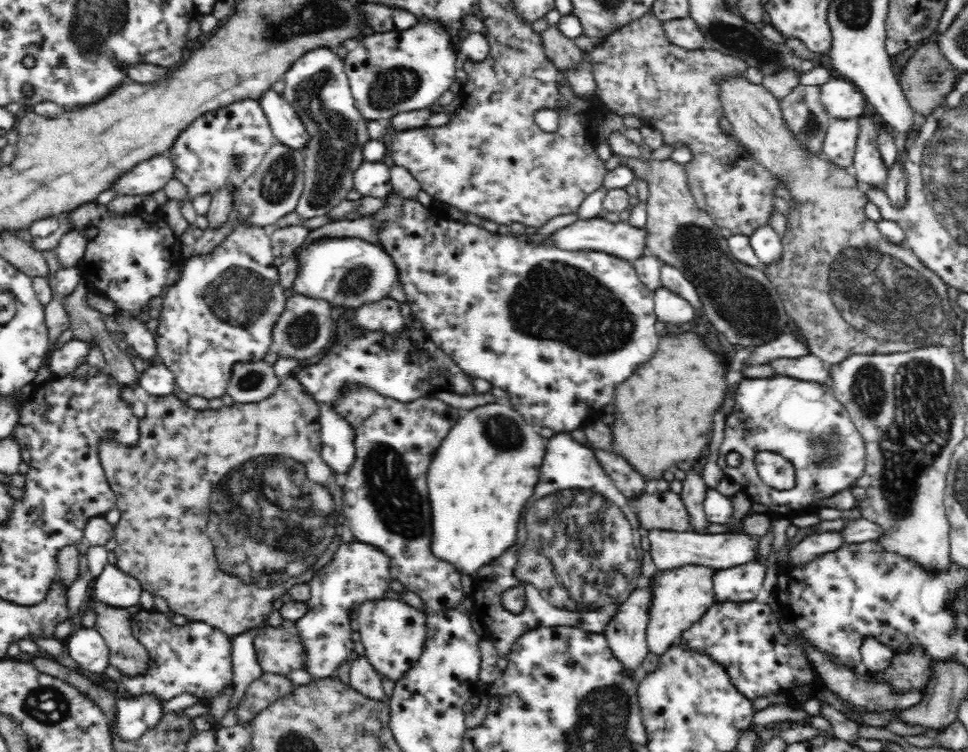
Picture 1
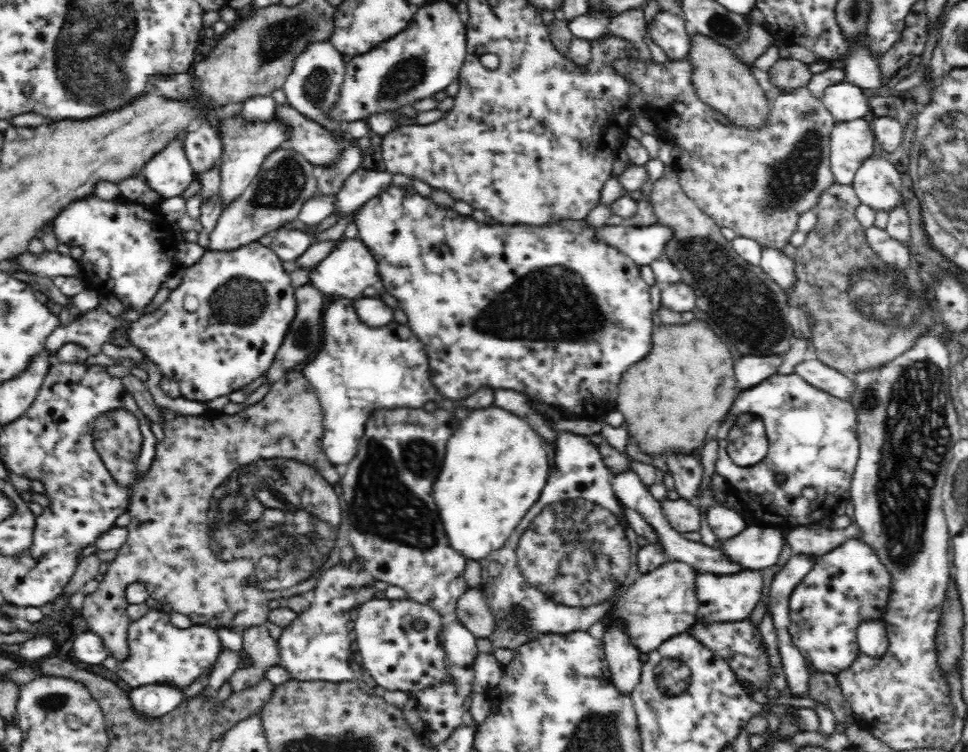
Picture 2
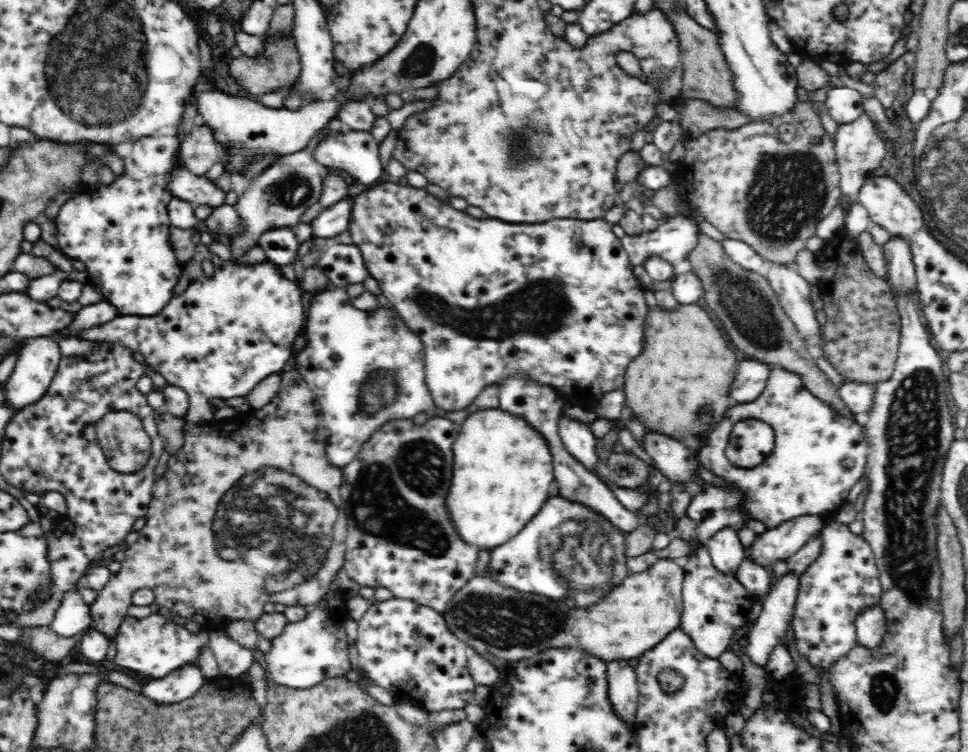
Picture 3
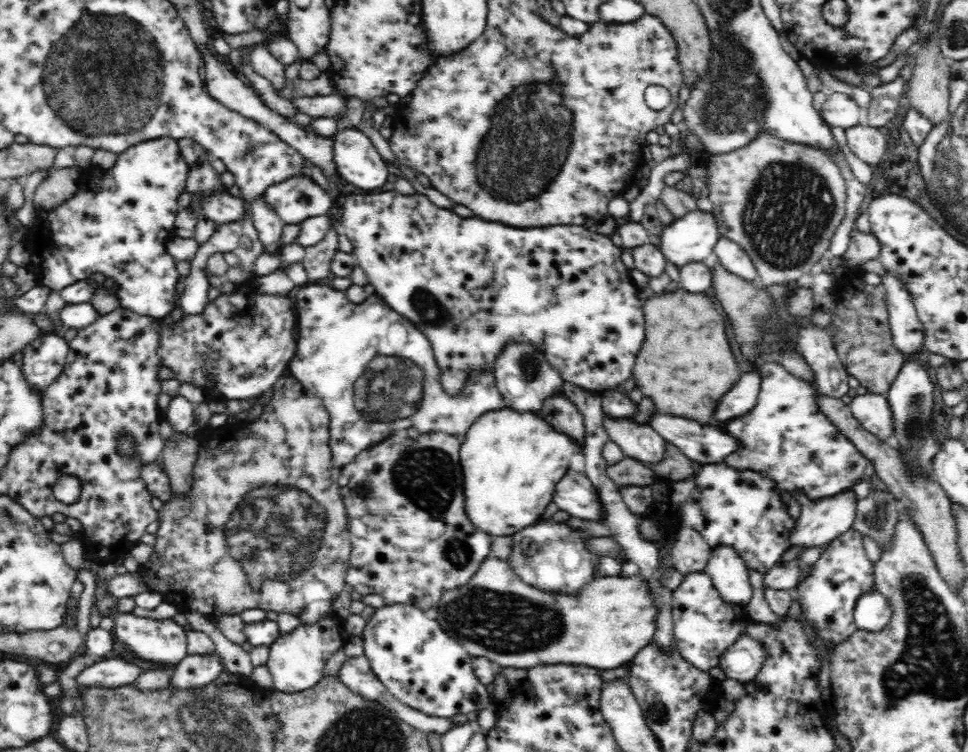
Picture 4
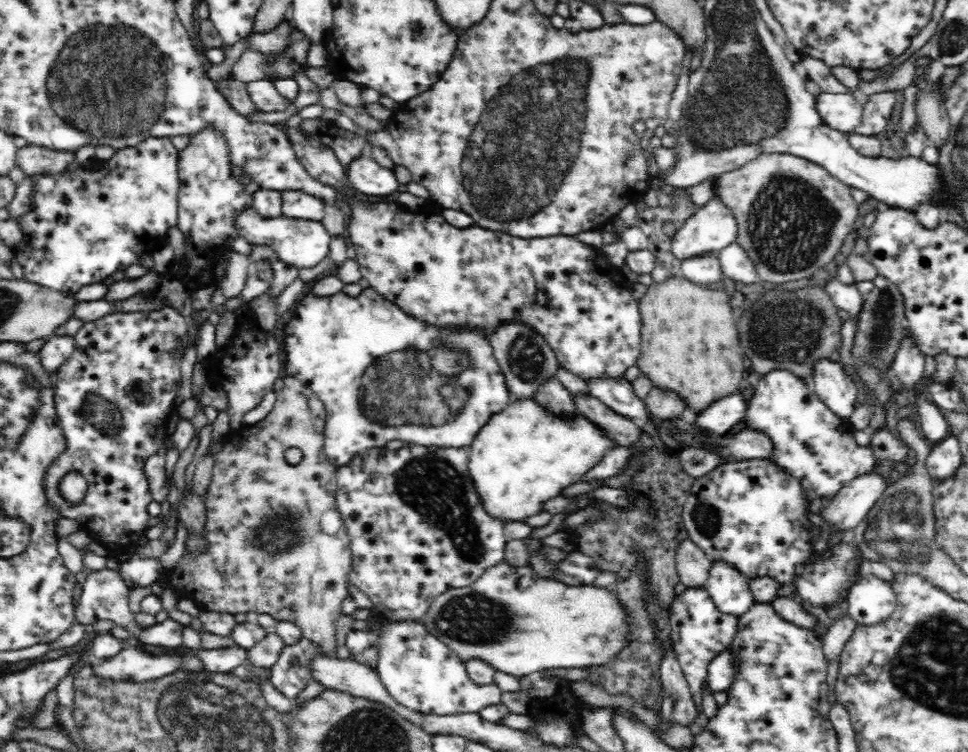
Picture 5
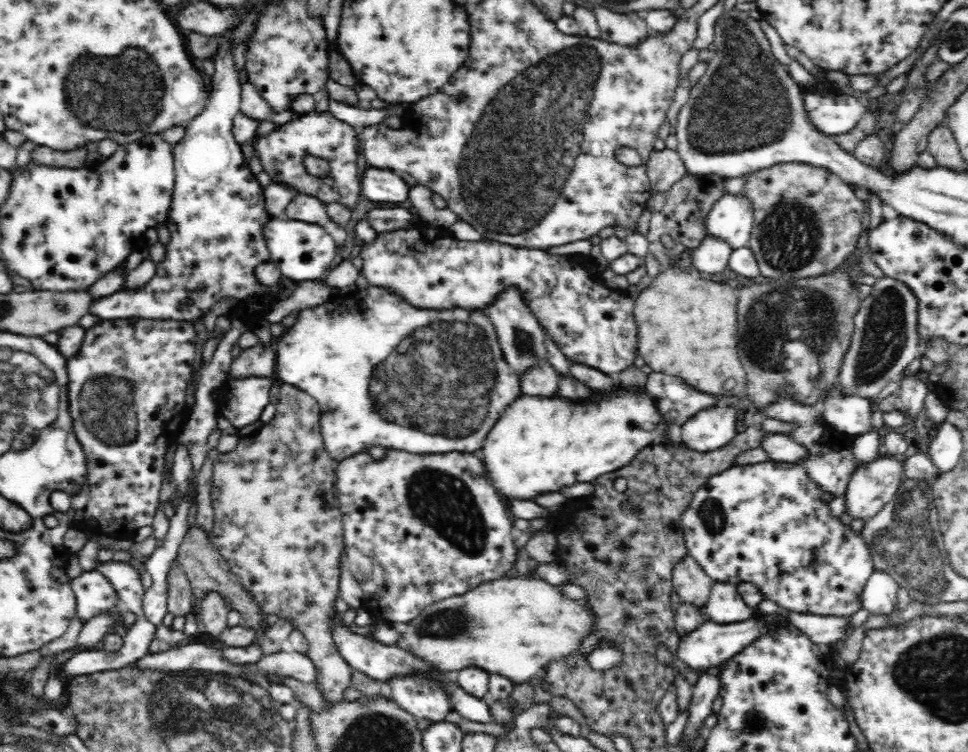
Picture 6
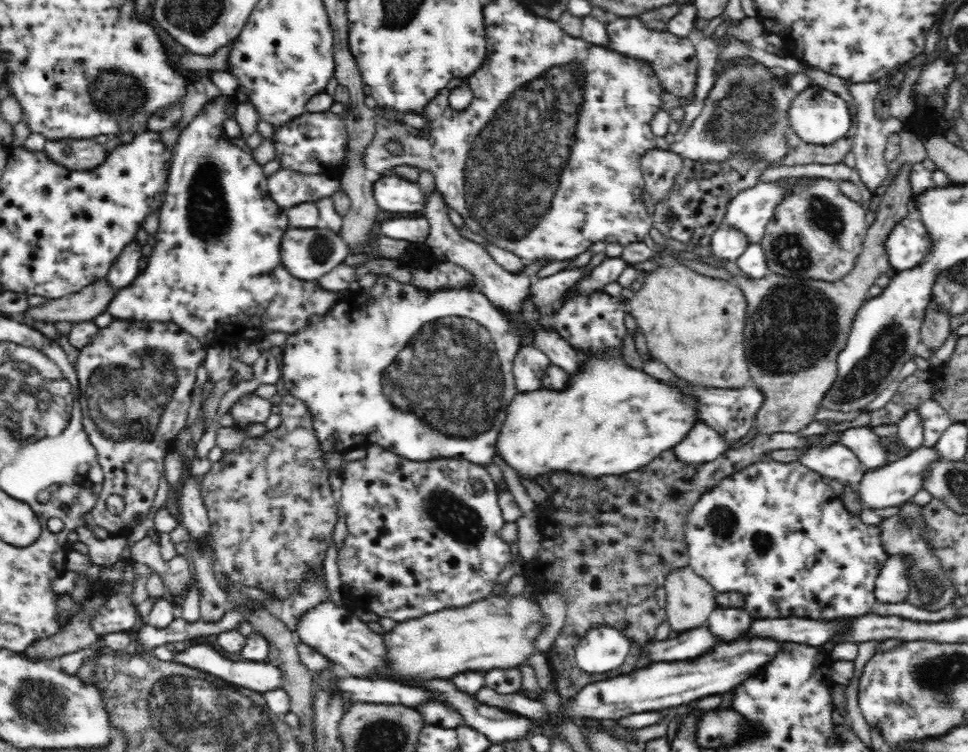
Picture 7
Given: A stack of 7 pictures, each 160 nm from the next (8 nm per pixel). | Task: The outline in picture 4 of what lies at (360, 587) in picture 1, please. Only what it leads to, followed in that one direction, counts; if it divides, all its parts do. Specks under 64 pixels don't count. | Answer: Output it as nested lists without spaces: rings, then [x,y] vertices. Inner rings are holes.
[[[333,614],[317,623],[300,623],[291,633],[280,633],[270,645],[267,669],[271,674],[273,689],[283,693],[299,693],[318,684],[326,660],[345,644],[346,634],[342,621]]]

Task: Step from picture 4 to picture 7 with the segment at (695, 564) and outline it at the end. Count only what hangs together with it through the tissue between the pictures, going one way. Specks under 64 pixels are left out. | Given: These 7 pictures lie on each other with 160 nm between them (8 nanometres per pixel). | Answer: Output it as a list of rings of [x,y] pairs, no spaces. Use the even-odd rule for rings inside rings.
[[[689,567],[676,569],[666,576],[663,585],[666,592],[666,617],[672,633],[679,634],[688,629],[695,629],[706,624],[710,613],[717,607],[714,587],[698,576]]]

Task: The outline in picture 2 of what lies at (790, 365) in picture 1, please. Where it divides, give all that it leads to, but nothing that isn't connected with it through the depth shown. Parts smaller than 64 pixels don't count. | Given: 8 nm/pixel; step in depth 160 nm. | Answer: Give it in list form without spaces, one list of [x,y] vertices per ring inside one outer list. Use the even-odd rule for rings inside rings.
[[[818,358],[802,361],[794,370],[806,382],[820,390],[833,394],[834,397],[849,401],[853,395],[855,381],[852,376],[824,364]]]

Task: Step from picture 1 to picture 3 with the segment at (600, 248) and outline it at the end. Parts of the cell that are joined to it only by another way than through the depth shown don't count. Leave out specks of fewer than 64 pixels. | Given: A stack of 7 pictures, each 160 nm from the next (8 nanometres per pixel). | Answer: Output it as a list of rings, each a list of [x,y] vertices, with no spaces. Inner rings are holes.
[[[676,216],[667,218],[654,232],[625,235],[622,243],[634,267],[642,265],[648,256],[659,256],[674,268],[696,248],[699,234],[695,221]]]

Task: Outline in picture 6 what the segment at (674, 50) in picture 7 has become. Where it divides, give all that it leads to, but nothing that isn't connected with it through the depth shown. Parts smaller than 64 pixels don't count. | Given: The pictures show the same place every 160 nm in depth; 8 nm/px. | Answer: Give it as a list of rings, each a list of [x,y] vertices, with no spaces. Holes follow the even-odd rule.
[[[596,6],[594,14],[600,24],[600,38],[614,38],[614,43],[620,42],[618,45],[637,45],[653,34],[641,14],[616,14],[602,6]]]

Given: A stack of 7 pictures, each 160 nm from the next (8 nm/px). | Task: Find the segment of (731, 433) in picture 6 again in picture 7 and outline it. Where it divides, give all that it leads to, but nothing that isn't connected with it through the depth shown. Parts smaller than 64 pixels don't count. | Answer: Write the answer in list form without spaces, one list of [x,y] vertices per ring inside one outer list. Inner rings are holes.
[[[702,422],[690,430],[684,442],[673,448],[677,458],[687,466],[713,462],[727,449],[729,446],[723,436]]]

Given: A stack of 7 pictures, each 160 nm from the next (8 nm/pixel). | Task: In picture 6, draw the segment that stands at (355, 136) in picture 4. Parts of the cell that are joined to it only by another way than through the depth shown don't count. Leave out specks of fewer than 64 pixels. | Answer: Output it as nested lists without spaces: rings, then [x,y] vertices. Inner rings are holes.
[[[368,167],[359,183],[360,195],[372,202],[382,202],[389,206],[408,204],[411,187],[402,179],[400,173],[390,169]]]

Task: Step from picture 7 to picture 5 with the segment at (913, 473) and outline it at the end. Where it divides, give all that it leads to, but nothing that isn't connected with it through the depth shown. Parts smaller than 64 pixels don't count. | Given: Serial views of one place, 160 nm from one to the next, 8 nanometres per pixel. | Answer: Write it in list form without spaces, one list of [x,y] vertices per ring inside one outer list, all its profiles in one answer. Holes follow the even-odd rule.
[[[874,470],[860,474],[830,500],[830,506],[822,510],[830,526],[850,530],[867,517],[873,506],[884,498],[890,484],[880,473]]]

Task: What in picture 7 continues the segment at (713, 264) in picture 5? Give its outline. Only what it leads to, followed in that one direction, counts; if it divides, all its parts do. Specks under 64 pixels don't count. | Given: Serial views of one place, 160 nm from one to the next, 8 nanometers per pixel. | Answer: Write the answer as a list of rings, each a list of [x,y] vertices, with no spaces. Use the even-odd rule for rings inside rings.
[[[728,225],[716,229],[710,242],[712,254],[720,260],[730,260],[730,262],[736,261],[743,255],[749,244],[744,232]]]

